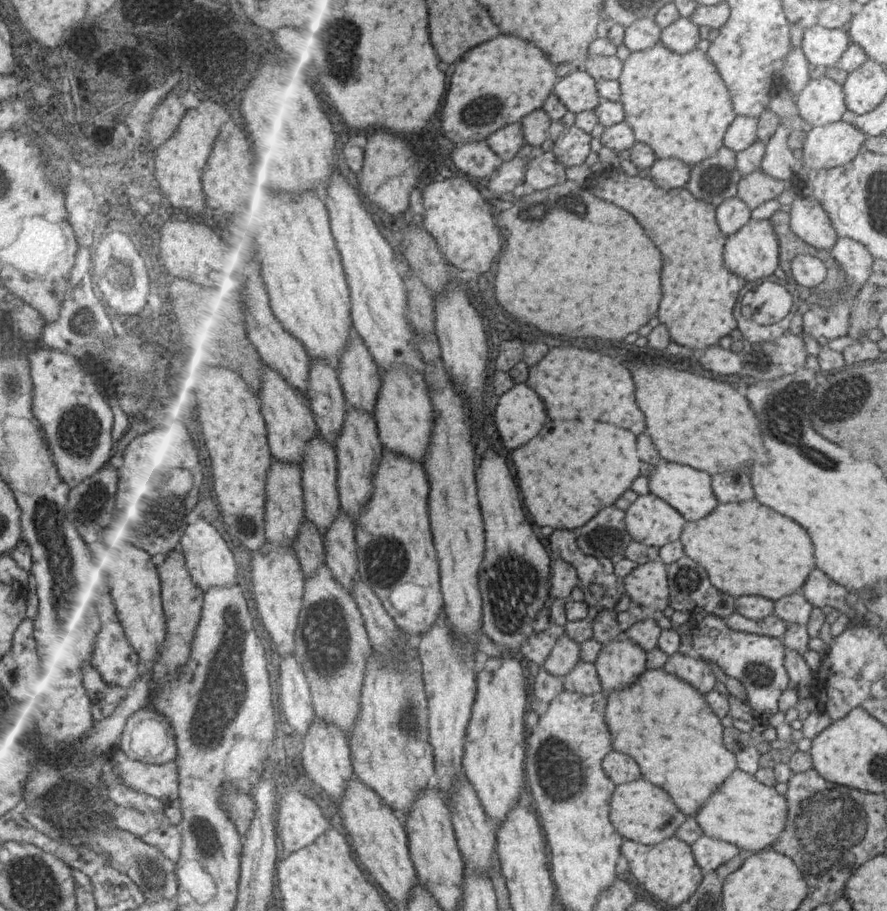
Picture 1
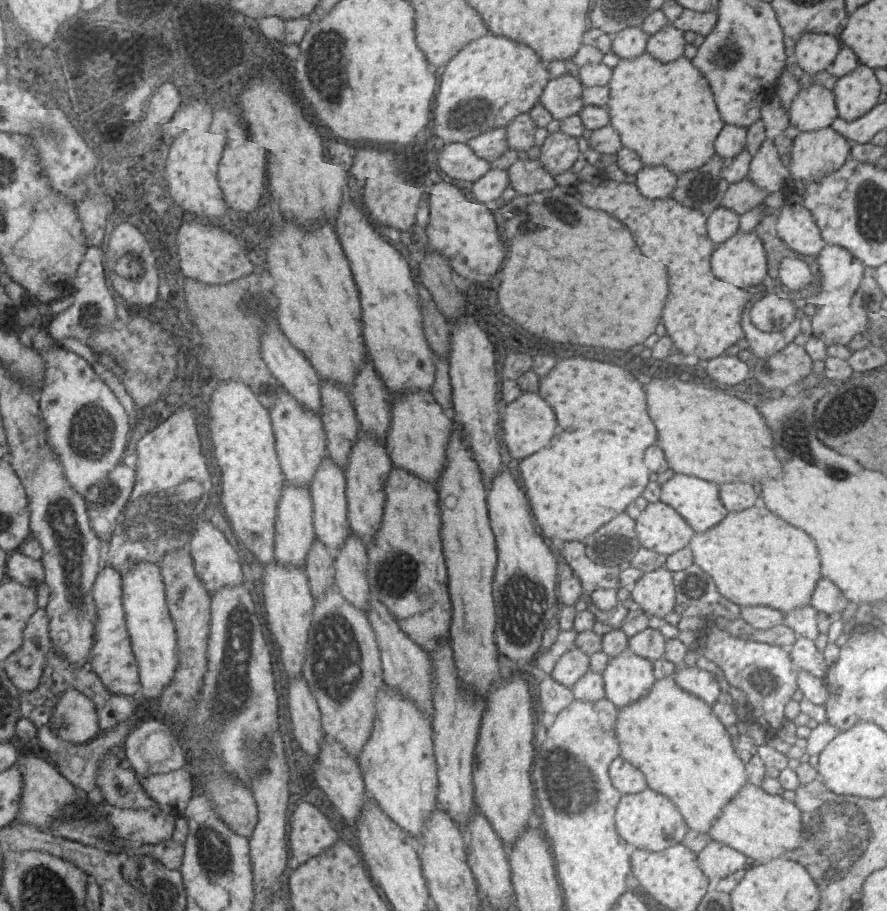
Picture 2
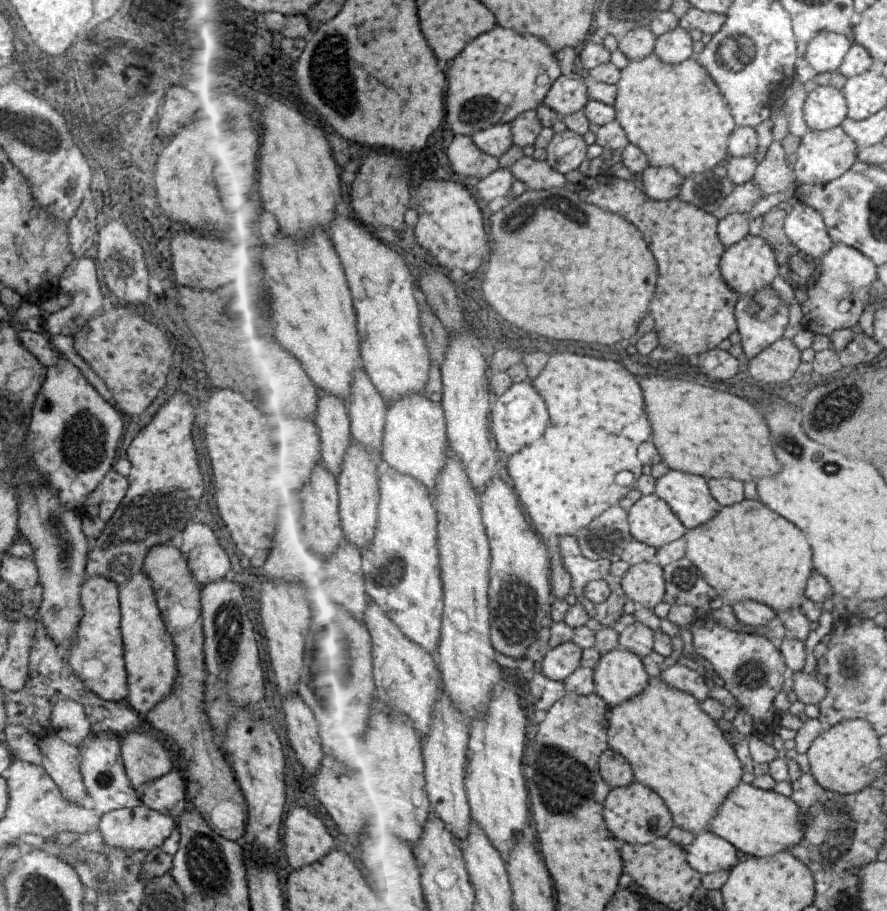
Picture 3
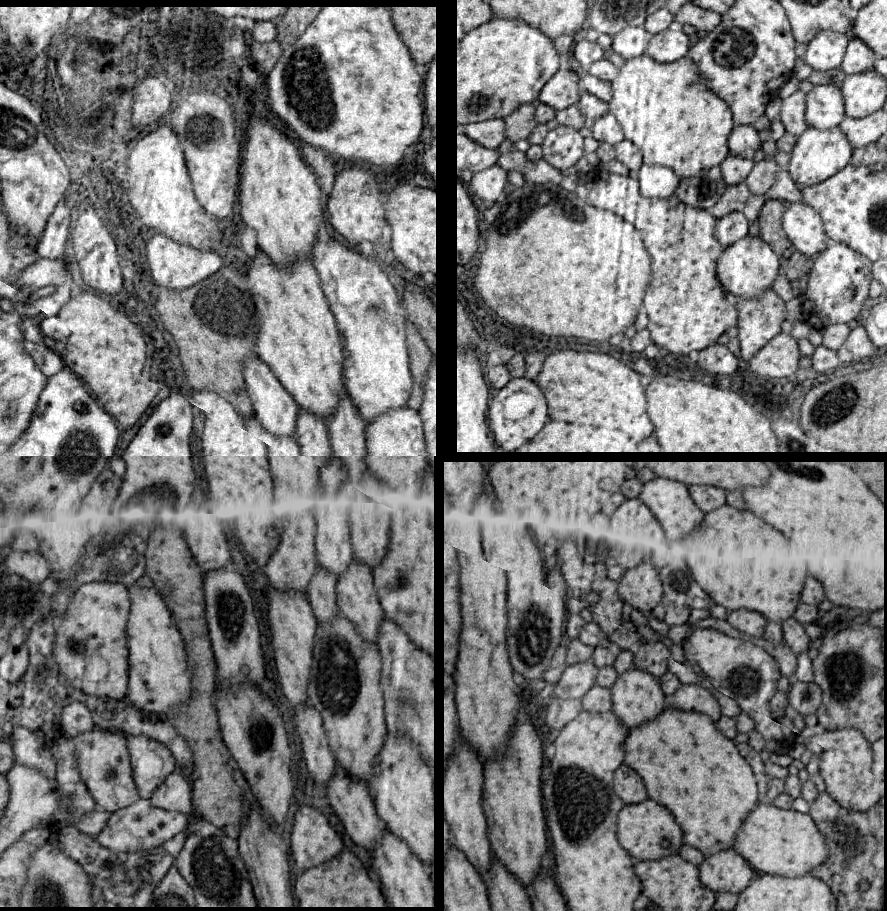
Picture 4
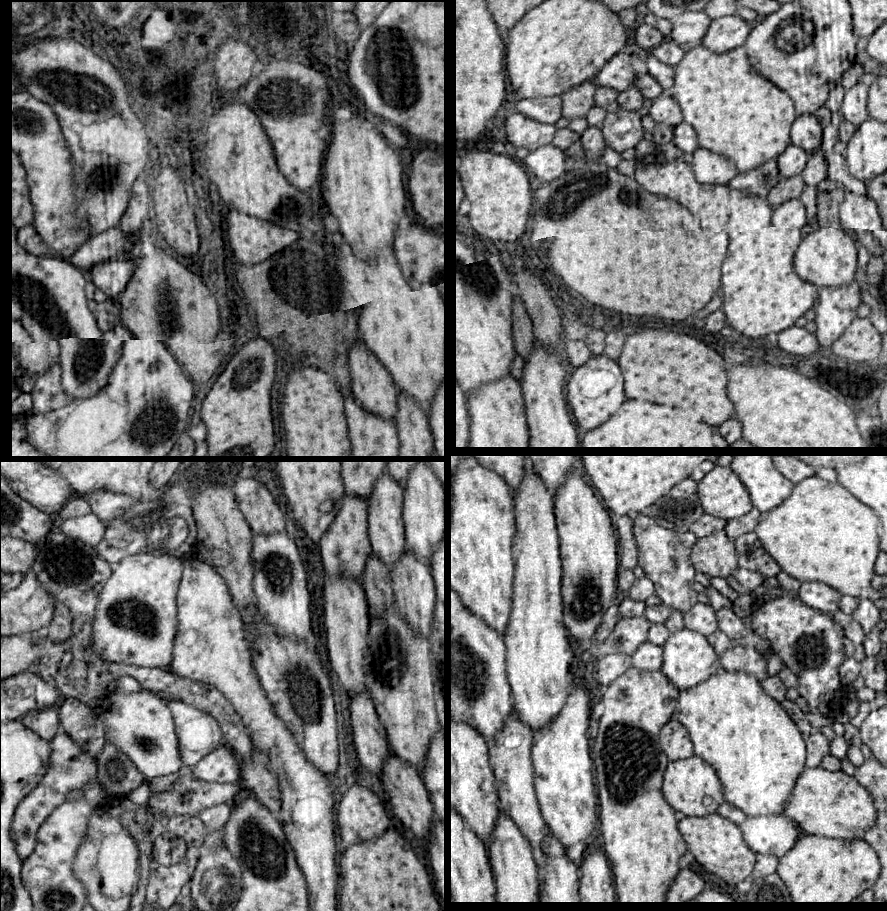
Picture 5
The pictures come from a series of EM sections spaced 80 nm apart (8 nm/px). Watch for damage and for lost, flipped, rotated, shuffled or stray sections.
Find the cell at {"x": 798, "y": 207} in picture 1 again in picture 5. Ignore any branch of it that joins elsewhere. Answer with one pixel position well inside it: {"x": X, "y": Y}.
{"x": 859, "y": 214}

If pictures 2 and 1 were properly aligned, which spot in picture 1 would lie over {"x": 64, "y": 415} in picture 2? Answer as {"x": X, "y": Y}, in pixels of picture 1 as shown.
{"x": 52, "y": 419}

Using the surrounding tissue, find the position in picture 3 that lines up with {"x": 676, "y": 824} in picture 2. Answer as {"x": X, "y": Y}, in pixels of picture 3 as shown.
{"x": 666, "y": 817}

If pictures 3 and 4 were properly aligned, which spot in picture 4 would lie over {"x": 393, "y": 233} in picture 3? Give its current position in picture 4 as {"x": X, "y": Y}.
{"x": 370, "y": 239}

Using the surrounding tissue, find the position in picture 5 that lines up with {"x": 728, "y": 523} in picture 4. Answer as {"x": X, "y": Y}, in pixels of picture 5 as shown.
{"x": 813, "y": 494}

